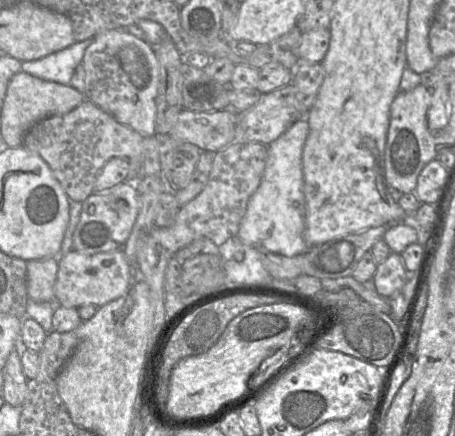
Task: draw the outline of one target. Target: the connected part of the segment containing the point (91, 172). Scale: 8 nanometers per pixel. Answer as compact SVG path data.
M85 99L74 110L36 122L25 134L24 147L37 153L50 167L71 201L84 202L94 193L98 173L110 159L139 159L142 176L161 175L157 138L144 136L115 120L90 100Z

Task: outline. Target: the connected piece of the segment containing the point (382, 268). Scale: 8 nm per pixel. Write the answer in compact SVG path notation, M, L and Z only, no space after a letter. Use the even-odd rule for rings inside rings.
M391 252L388 258L377 266L372 278L377 292L384 297L391 297L408 280L401 254Z

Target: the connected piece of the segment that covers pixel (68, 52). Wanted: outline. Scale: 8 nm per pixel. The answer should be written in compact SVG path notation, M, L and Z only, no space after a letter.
M88 38L41 59L24 61L21 70L45 81L69 85L76 67L82 63L84 53L93 40Z

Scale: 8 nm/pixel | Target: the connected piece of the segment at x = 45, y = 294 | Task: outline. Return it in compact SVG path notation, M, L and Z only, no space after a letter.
M58 258L30 260L27 264L27 292L35 302L54 299L54 284L58 272Z

